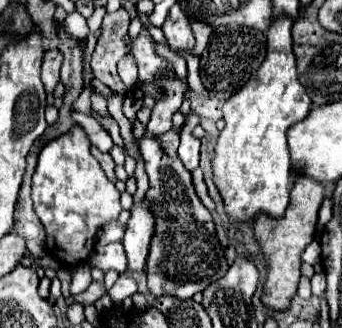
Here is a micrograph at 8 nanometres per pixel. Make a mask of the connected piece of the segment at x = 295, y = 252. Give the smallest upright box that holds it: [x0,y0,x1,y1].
[255,175,325,309]

